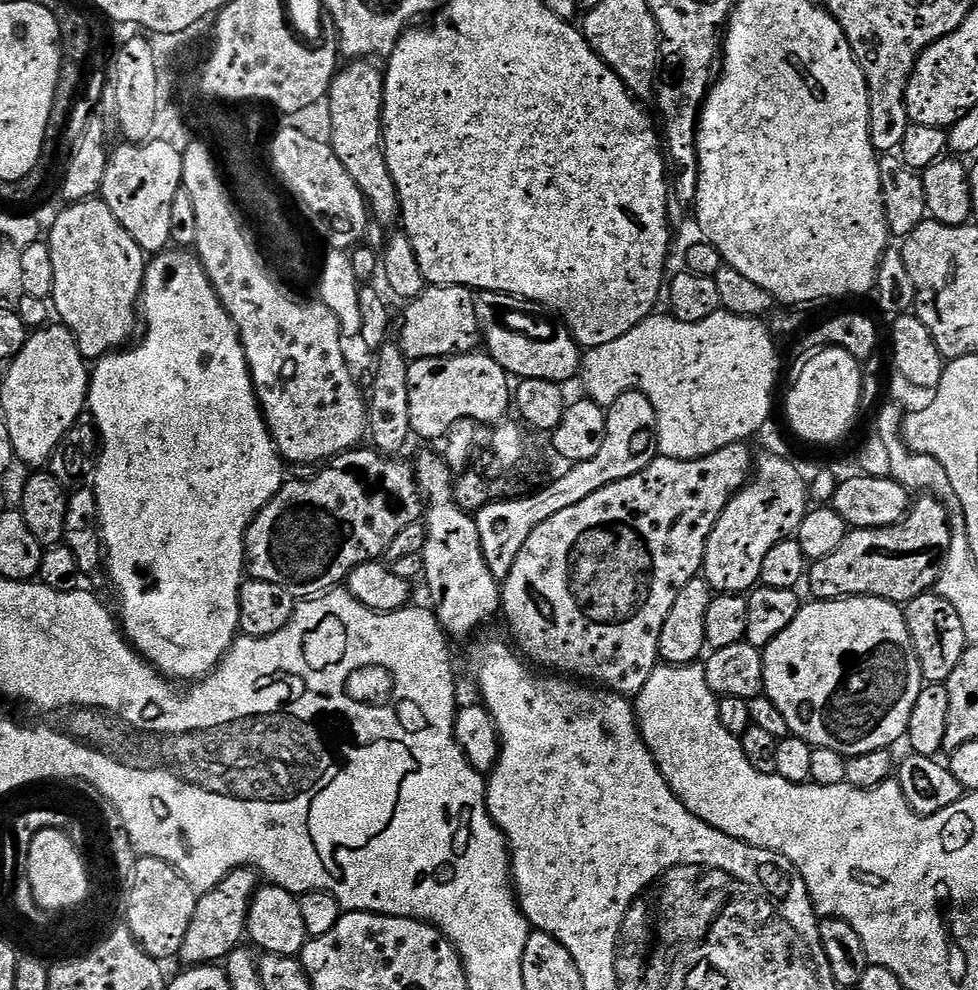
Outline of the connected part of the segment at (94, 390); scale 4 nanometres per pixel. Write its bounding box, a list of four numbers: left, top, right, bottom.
[87,250,286,682]

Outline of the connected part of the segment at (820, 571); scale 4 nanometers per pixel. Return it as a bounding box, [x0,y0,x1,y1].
[806,494,951,606]

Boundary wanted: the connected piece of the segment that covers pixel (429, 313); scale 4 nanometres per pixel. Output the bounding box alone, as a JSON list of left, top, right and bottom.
[398,286,482,361]

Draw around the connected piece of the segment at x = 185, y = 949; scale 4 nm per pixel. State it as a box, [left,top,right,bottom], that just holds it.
[179,868,258,966]

